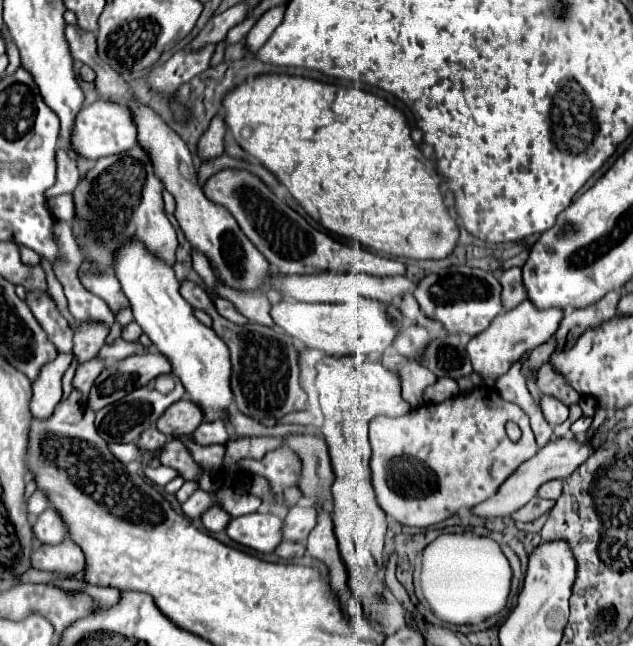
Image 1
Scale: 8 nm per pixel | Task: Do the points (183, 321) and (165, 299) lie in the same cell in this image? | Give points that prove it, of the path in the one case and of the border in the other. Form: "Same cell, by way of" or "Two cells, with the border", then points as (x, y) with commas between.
Same cell, by way of (170, 313)

